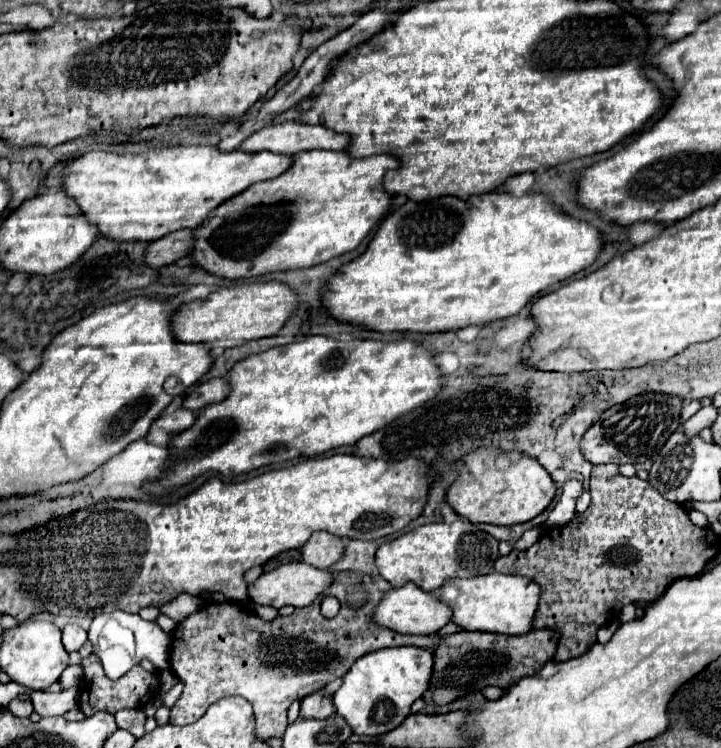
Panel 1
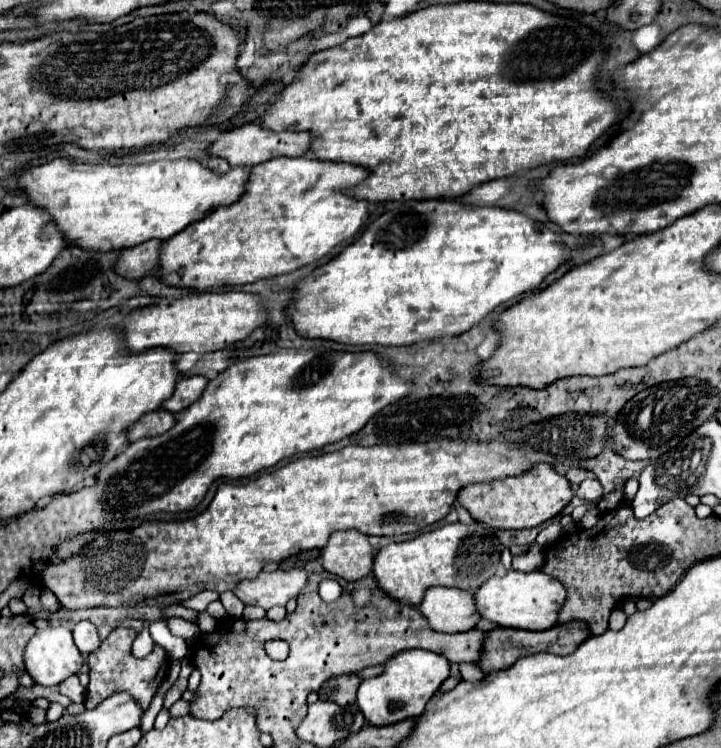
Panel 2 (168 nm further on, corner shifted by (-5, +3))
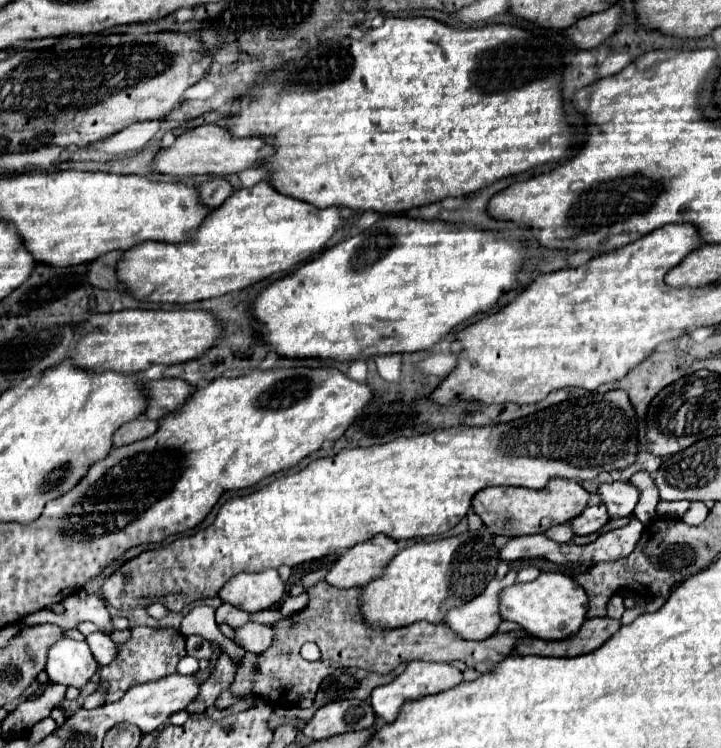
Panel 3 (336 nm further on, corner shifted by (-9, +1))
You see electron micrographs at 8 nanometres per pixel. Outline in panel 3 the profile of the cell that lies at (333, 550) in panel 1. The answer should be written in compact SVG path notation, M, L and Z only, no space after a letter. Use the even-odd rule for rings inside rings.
M375 535L347 549L329 569L325 581L333 587L363 587L383 573L383 567L397 555L397 541L387 535Z

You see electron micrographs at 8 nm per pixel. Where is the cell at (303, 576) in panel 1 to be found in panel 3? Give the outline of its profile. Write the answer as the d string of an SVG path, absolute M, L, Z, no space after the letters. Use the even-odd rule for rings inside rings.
M275 569L263 573L239 573L219 591L219 597L247 613L277 607L287 595L285 583Z

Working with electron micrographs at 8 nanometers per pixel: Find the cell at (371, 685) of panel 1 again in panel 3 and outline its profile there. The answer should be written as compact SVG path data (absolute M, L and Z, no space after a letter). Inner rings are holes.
M411 661L407 665L407 669L395 677L391 683L387 685L379 685L377 689L373 689L371 693L371 707L375 711L377 717L381 717L385 723L393 721L399 711L403 709L403 705L407 701L415 701L415 699L421 699L425 695L433 695L433 693L441 693L441 691L447 691L455 685L459 685L463 681L463 675L459 669L455 669L453 665L449 663L435 663L435 661Z

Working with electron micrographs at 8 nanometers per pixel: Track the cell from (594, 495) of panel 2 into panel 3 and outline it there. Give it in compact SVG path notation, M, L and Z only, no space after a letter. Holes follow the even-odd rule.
M613 481L609 485L599 485L597 493L601 495L601 503L607 507L609 519L621 519L621 517L629 517L639 501L639 491L627 481Z

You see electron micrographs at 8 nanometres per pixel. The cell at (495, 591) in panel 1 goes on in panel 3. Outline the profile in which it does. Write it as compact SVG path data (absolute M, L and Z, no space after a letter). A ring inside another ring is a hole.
M545 571L535 581L515 583L499 593L499 615L505 621L519 623L523 631L539 639L565 639L575 635L585 621L587 595L579 583L563 573Z

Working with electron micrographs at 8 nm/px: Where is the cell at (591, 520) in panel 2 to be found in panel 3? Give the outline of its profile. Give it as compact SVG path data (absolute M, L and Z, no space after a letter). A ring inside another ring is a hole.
M593 505L593 507L587 507L579 517L575 517L571 525L575 535L591 535L591 533L597 533L607 521L609 521L607 509L603 505Z

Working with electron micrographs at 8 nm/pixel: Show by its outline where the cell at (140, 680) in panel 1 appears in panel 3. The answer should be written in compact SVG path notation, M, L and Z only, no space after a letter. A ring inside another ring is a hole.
M135 627L131 631L131 639L117 645L117 655L109 665L103 665L99 669L99 683L107 683L105 691L105 703L119 701L125 691L133 685L153 683L159 681L171 673L175 673L175 667L179 659L185 657L185 637L175 629L155 629L155 627Z

